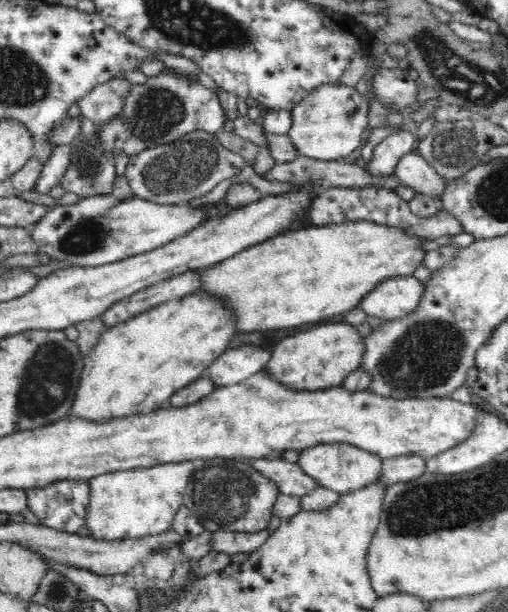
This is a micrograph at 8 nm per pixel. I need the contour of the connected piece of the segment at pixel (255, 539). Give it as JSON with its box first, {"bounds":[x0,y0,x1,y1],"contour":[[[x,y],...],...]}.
{"bounds":[211,529,271,555],"contour":[[[263,529],[258,532],[232,532],[229,530],[221,530],[212,532],[211,551],[223,552],[227,555],[235,555],[235,553],[251,553],[259,549],[271,531]]]}

